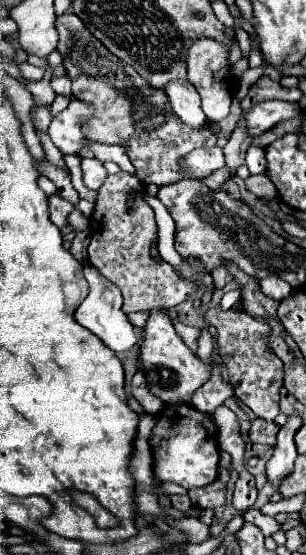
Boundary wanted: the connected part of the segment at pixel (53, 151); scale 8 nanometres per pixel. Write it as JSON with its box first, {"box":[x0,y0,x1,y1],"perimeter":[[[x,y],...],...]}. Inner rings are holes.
{"box":[38,134,68,170],"perimeter":[[[38,134],[40,140],[42,140],[42,146],[44,146],[44,152],[46,152],[46,158],[50,164],[54,164],[56,168],[62,168],[62,170],[68,170],[66,168],[66,162],[64,162],[64,154],[50,142],[50,138],[46,134]]]}

